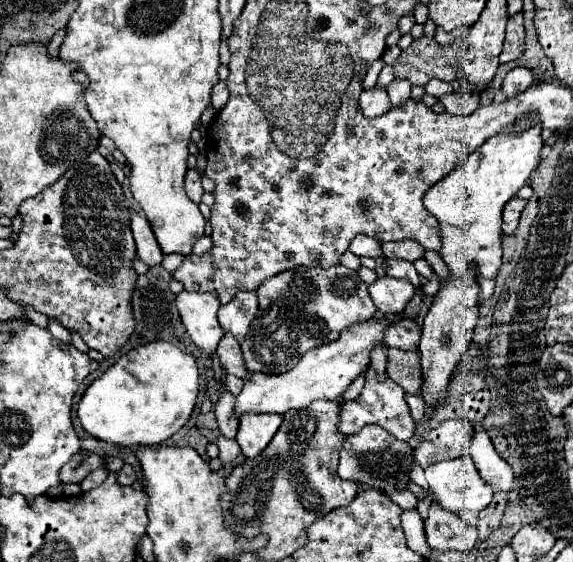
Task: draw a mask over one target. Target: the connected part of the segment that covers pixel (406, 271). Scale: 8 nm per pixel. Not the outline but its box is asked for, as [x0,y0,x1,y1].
[384,259,420,287]

